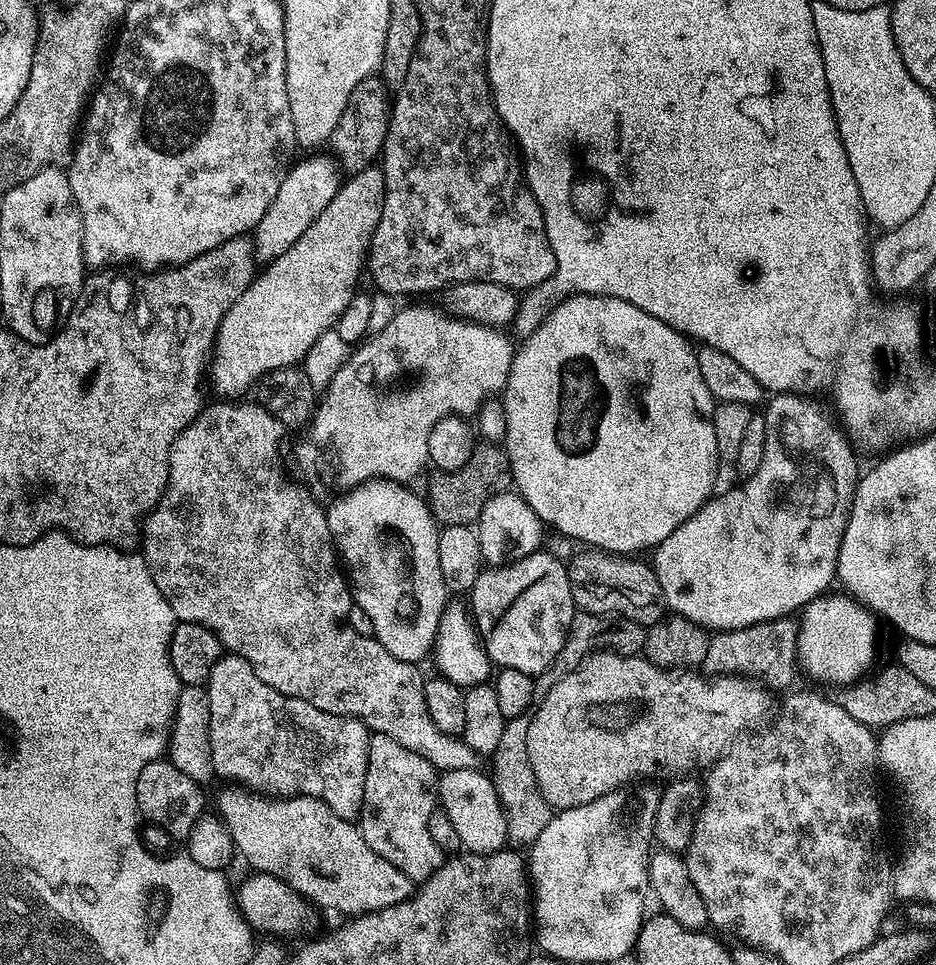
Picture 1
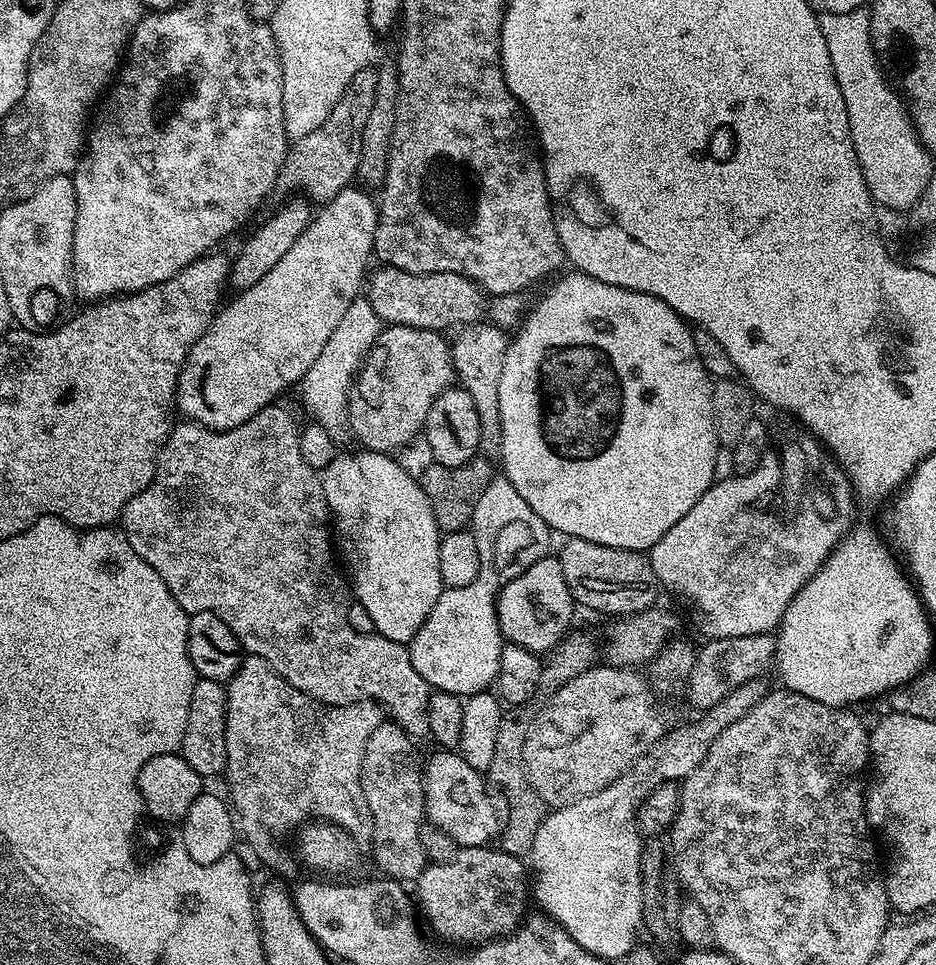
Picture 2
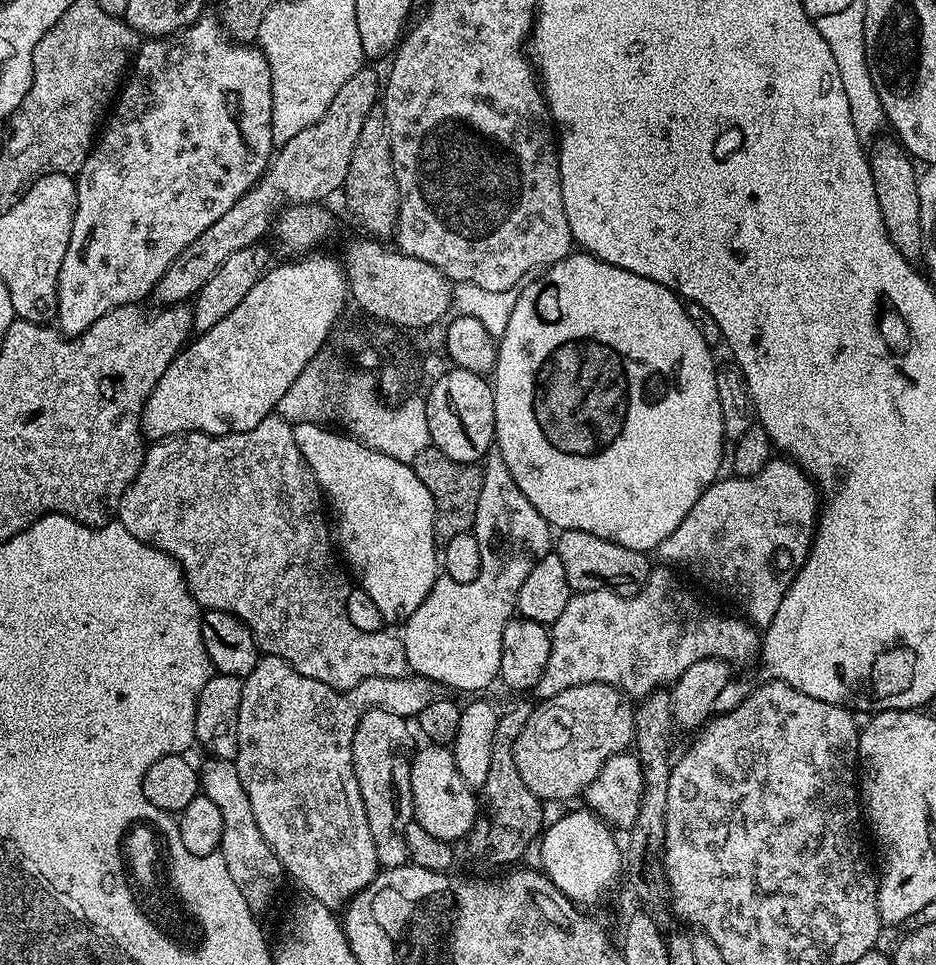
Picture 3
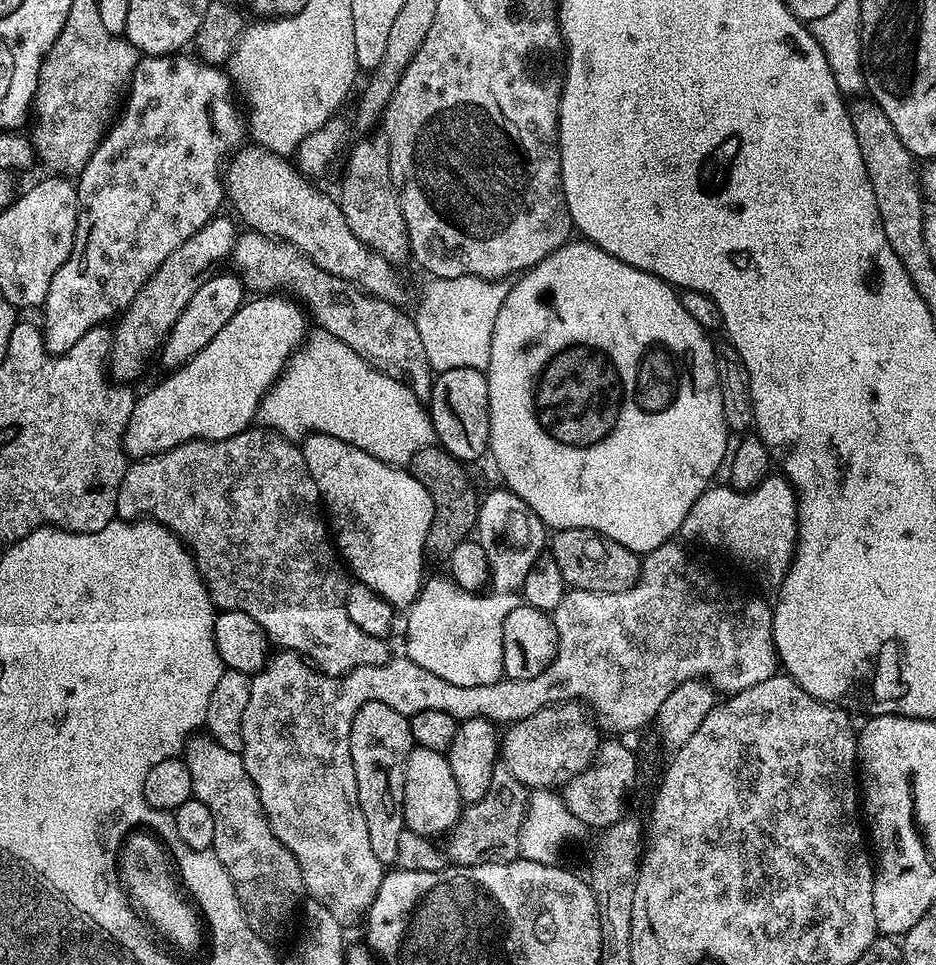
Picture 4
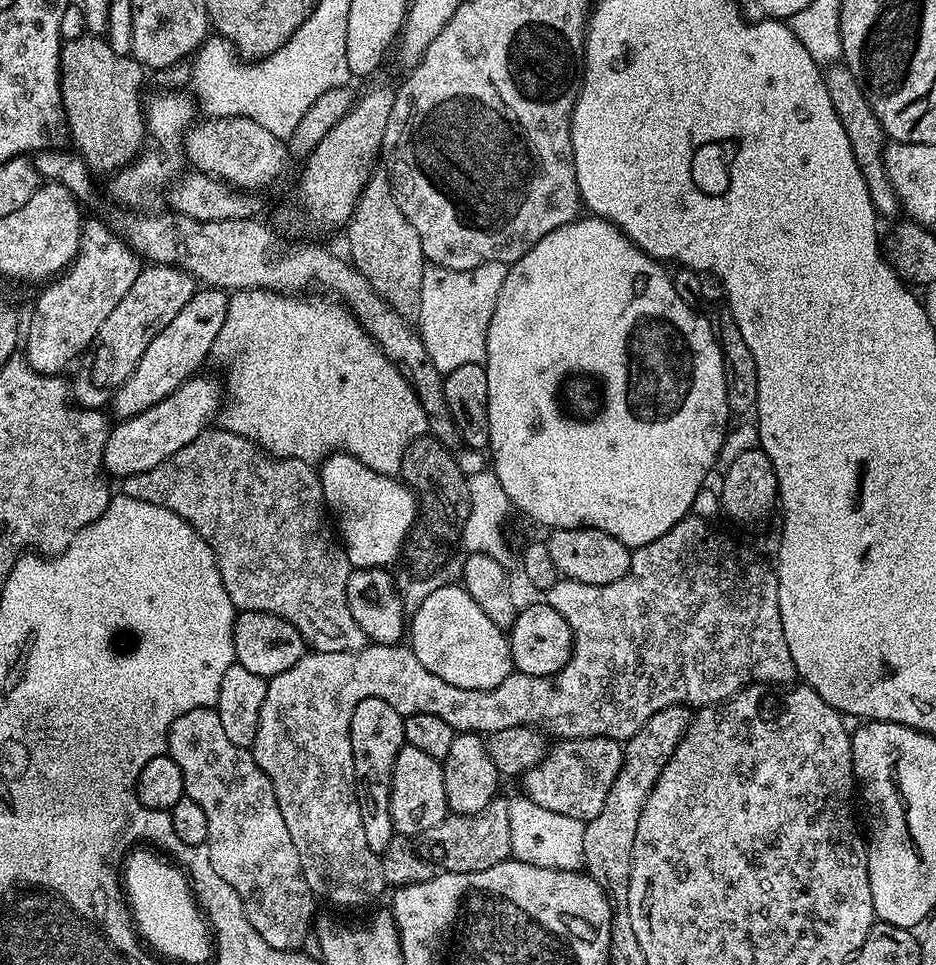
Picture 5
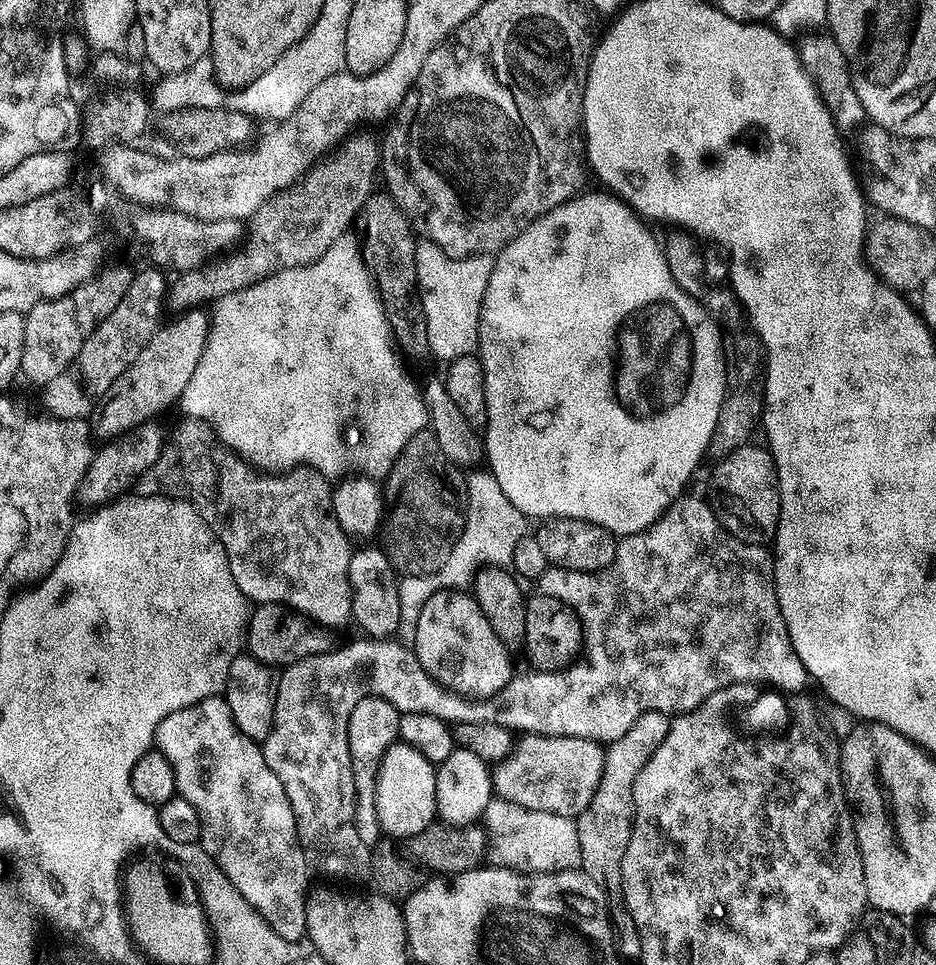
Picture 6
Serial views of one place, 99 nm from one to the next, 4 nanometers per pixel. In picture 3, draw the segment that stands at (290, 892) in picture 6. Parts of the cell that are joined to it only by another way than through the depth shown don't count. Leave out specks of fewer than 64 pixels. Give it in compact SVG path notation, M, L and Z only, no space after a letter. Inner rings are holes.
M215 758L205 761L204 768L202 764L199 769L202 794L214 802L222 814L222 836L218 851L222 858L226 858L226 870L230 870L230 878L234 878L234 886L242 890L246 906L250 906L253 914L261 914L275 898L280 883L286 880L284 867L274 850L270 850L266 838L262 838L258 822L254 822L254 810L250 810L250 798L246 798L246 790L242 786L242 778L238 778L235 763Z

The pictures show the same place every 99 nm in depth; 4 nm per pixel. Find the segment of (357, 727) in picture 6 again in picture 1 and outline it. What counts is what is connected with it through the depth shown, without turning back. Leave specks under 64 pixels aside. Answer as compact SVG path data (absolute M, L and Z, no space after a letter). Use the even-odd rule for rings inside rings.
M381 732L375 733L368 741L368 765L366 766L366 782L364 783L364 804L360 807L358 827L362 838L374 850L374 854L382 854L386 862L398 866L402 874L410 882L423 882L431 878L446 859L446 854L438 846L434 846L434 838L430 838L430 814L438 808L438 770L422 754L414 754L414 750L406 750L406 746L394 742Z

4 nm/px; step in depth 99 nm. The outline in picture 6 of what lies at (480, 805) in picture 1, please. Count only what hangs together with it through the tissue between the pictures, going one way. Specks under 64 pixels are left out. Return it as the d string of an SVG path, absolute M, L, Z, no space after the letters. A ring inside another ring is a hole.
M397 742L386 750L378 766L376 779L376 809L380 831L388 838L407 838L426 830L437 819L436 814L436 769L414 746Z

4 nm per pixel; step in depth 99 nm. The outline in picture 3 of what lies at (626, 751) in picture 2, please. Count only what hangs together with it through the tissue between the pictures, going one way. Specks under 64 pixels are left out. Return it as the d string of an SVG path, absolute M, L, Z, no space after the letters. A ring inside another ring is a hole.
M579 684L533 707L522 734L514 742L514 766L518 766L522 782L542 802L569 802L598 778L608 758L633 747L635 735L636 713L619 688Z

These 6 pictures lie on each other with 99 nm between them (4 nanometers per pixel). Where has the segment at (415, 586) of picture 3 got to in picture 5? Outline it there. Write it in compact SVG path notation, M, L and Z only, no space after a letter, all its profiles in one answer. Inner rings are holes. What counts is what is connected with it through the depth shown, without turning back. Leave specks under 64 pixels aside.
M333 452L325 456L318 468L320 481L322 482L322 494L325 505L334 521L335 531L338 539L348 556L348 563L353 568L388 568L401 555L404 541L416 522L418 501L416 493L401 482L397 477L378 474L370 470L358 458L354 458L345 452Z

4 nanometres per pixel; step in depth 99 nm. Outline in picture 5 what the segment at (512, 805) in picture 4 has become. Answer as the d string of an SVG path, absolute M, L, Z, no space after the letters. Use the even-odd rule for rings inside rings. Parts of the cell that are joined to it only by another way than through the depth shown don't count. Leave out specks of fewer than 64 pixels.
M497 798L486 810L474 814L449 814L442 822L422 830L414 837L416 852L446 872L481 872L498 866L512 856L510 846L510 814L508 800Z

